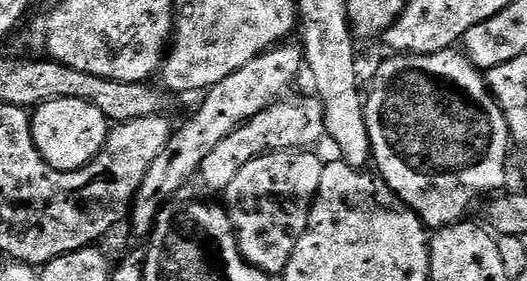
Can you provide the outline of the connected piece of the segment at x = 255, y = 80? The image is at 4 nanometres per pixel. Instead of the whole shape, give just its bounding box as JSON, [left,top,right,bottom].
[128,44,304,239]

